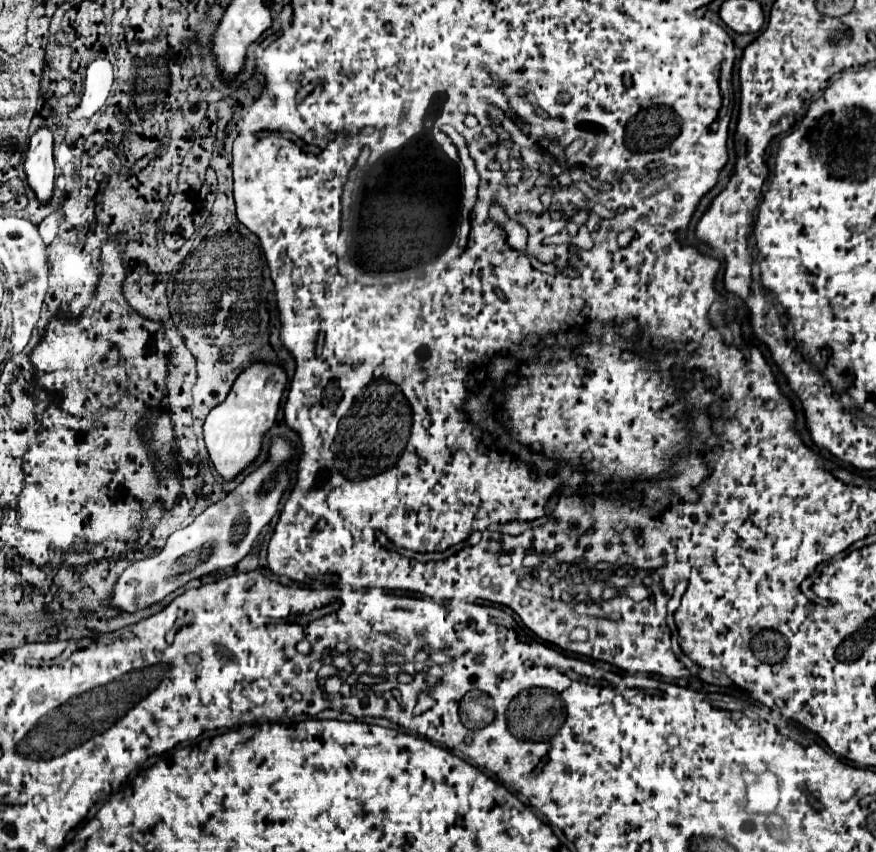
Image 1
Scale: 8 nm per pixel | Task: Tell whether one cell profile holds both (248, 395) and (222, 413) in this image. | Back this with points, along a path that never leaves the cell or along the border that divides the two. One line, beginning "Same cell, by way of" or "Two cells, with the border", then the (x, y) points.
Same cell, by way of (235, 404)

